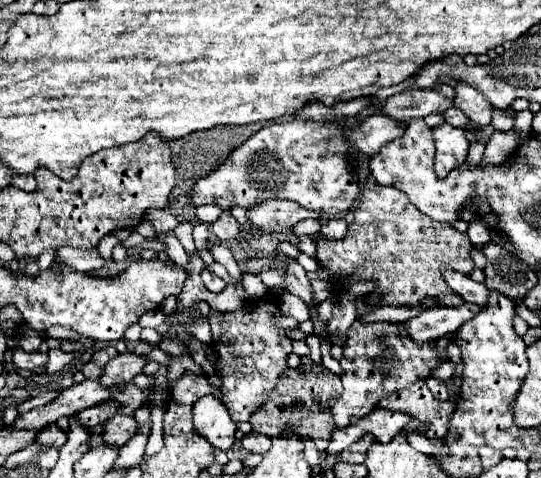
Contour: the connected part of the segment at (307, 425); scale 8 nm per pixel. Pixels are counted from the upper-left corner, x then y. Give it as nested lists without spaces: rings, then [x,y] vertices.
[[[301,365],[299,369],[287,369],[283,371],[283,377],[279,377],[279,385],[275,385],[271,397],[251,415],[249,423],[255,433],[267,435],[267,437],[279,437],[283,433],[285,423],[301,425],[301,437],[309,437],[317,441],[320,452],[326,451],[331,433],[335,431],[335,421],[331,417],[331,411],[327,409],[327,401],[331,397],[339,397],[343,391],[341,379],[333,375],[323,365]]]

